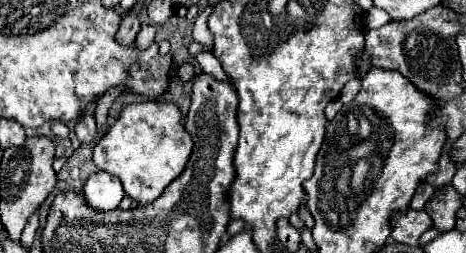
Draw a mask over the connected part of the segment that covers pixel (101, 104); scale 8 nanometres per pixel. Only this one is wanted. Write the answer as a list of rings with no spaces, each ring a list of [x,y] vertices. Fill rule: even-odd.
[[[122,87],[111,88],[97,101],[98,104],[95,110],[95,119],[98,127],[102,128],[105,126],[109,109],[116,97],[120,95],[122,91]]]

